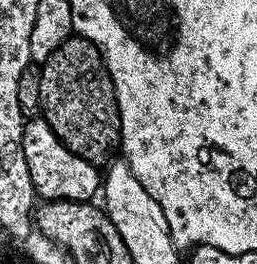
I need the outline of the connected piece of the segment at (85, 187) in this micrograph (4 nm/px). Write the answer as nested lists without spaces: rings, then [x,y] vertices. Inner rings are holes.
[[[34,116],[25,123],[23,128],[24,158],[31,173],[35,195],[42,200],[57,200],[60,202],[88,202],[100,190],[99,167],[88,164],[88,160],[80,160],[73,154],[48,128],[45,118]]]

